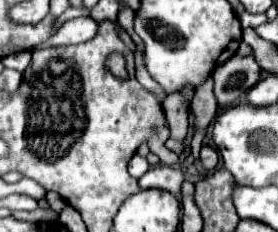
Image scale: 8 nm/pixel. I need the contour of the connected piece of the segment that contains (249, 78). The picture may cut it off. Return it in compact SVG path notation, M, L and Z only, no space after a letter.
M230 57L214 69L214 93L218 105L242 99L260 81L260 65L254 57Z

